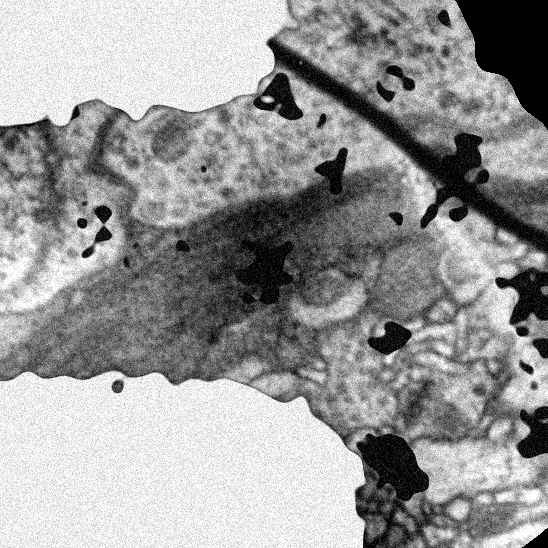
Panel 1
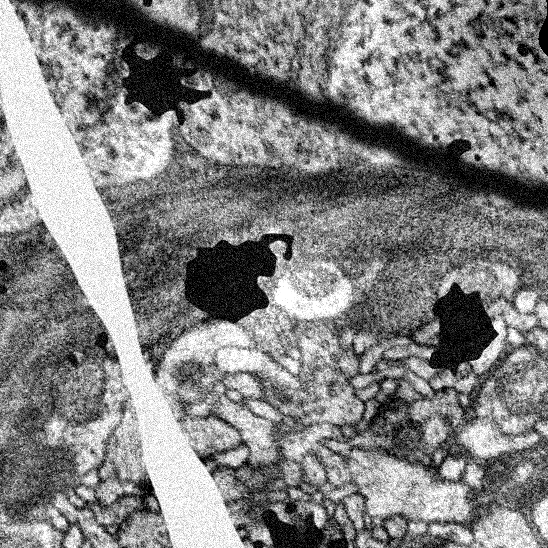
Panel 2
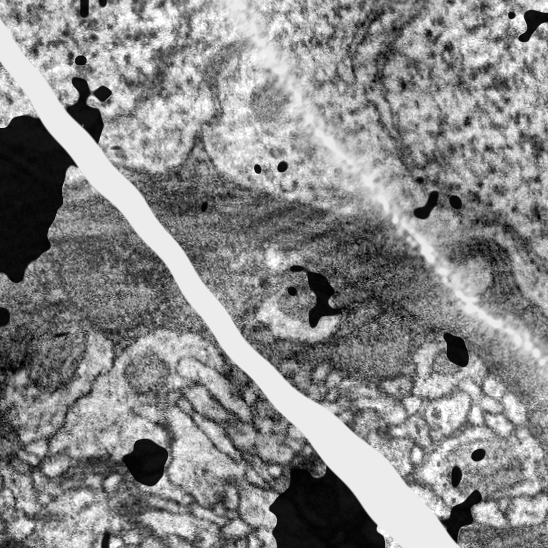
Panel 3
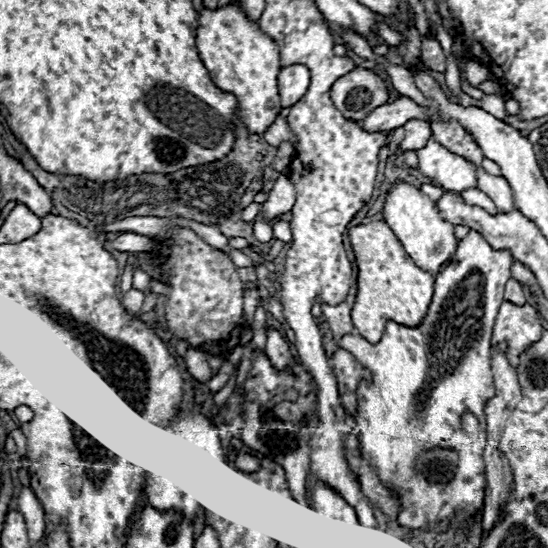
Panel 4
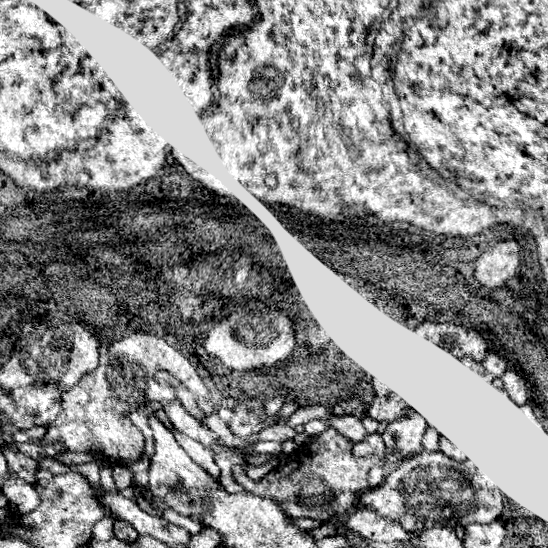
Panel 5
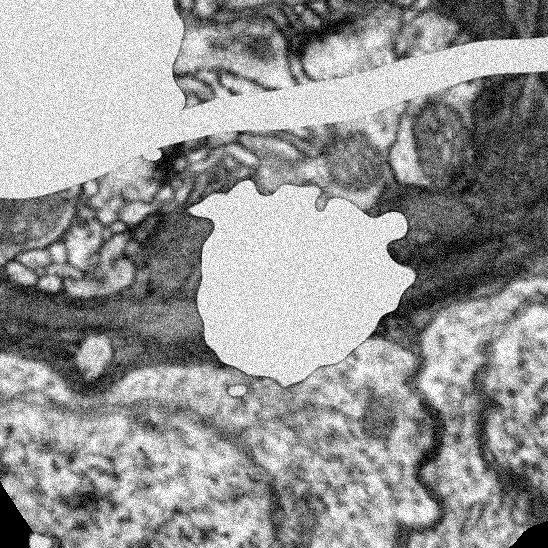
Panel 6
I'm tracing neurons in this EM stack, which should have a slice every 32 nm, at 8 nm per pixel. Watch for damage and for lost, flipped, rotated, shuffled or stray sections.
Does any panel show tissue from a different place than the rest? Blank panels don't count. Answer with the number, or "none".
4

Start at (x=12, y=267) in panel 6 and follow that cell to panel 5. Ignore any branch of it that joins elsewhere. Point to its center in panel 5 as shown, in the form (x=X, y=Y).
(x=515, y=385)

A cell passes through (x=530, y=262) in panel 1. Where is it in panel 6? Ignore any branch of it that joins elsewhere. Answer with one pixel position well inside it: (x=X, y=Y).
(x=34, y=259)

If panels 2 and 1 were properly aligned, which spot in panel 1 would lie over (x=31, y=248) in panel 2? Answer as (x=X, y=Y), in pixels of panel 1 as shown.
(x=59, y=318)

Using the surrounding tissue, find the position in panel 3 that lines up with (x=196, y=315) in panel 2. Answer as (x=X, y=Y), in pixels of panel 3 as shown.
(x=166, y=322)

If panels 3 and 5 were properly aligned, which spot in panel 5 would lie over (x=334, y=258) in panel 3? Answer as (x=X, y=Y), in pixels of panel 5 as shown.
(x=321, y=252)

